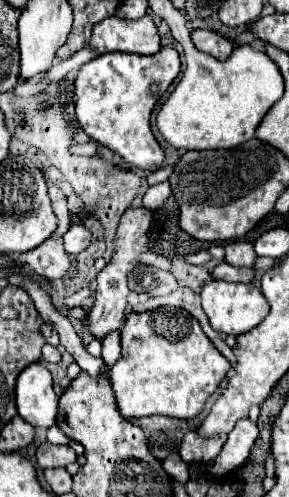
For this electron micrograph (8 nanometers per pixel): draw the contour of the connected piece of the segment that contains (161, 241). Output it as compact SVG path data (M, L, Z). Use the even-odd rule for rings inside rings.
M168 198L156 210L152 226L148 230L148 250L168 258L184 258L208 248L210 244L188 236L180 228L180 206L174 198Z

